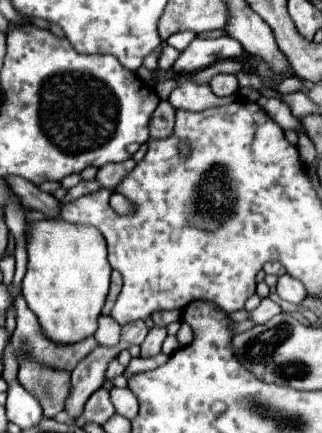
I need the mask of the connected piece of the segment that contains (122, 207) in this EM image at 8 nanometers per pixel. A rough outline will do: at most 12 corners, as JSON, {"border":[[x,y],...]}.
{"border":[[119,192],[111,194],[111,208],[121,216],[133,212],[131,204]]}

